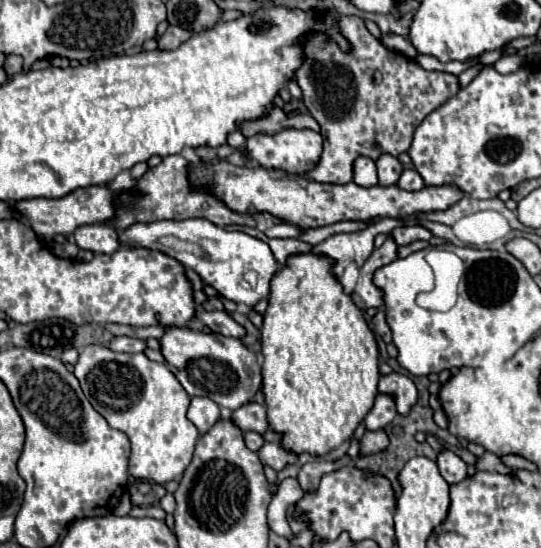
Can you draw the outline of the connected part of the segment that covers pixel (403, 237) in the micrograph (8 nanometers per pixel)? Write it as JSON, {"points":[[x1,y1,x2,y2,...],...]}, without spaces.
{"points":[[415,224,415,226,399,226,391,232,391,236,395,238,395,242,399,246,403,246,403,244,411,244,415,240,429,240,433,234,427,228]]}

